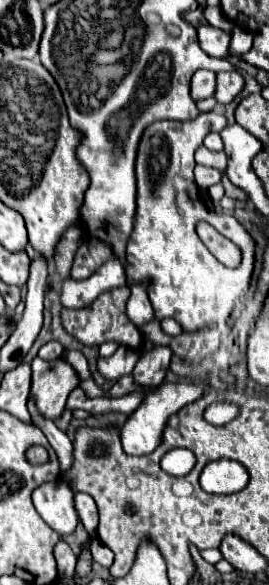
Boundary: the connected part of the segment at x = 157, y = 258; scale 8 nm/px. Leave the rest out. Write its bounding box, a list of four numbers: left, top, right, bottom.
[125,111,253,331]

